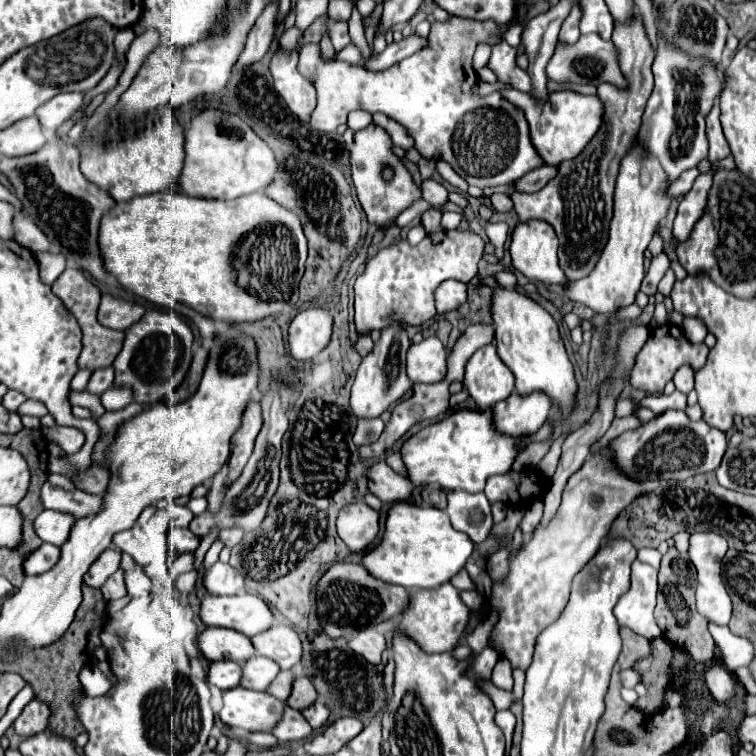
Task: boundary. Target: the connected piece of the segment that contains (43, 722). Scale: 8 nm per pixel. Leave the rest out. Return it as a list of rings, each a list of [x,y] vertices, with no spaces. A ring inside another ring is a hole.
[[[29,702],[13,722],[13,730],[19,736],[33,736],[35,732],[41,732],[47,728],[50,715],[51,711],[47,704]]]

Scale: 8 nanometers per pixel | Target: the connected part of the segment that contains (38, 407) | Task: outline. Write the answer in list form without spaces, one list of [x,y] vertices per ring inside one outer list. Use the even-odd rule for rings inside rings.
[[[25,400],[19,408],[17,408],[17,414],[19,416],[37,416],[37,418],[41,418],[41,416],[45,416],[47,414],[47,408],[45,408],[45,404],[39,404],[37,400]]]

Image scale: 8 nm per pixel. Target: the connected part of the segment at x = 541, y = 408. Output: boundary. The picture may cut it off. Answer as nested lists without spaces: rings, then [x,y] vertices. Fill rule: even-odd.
[[[541,392],[521,398],[519,394],[511,394],[507,400],[495,404],[491,408],[493,428],[507,436],[523,436],[537,432],[547,414],[551,410],[551,400]]]

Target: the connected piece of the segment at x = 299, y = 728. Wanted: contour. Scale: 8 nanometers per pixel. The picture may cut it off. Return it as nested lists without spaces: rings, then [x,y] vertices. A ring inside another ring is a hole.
[[[285,708],[283,710],[283,716],[281,720],[275,724],[275,728],[271,730],[271,734],[281,742],[289,742],[289,740],[301,740],[301,738],[307,738],[313,734],[313,728],[303,720],[301,712],[299,710],[293,710],[293,708]]]

